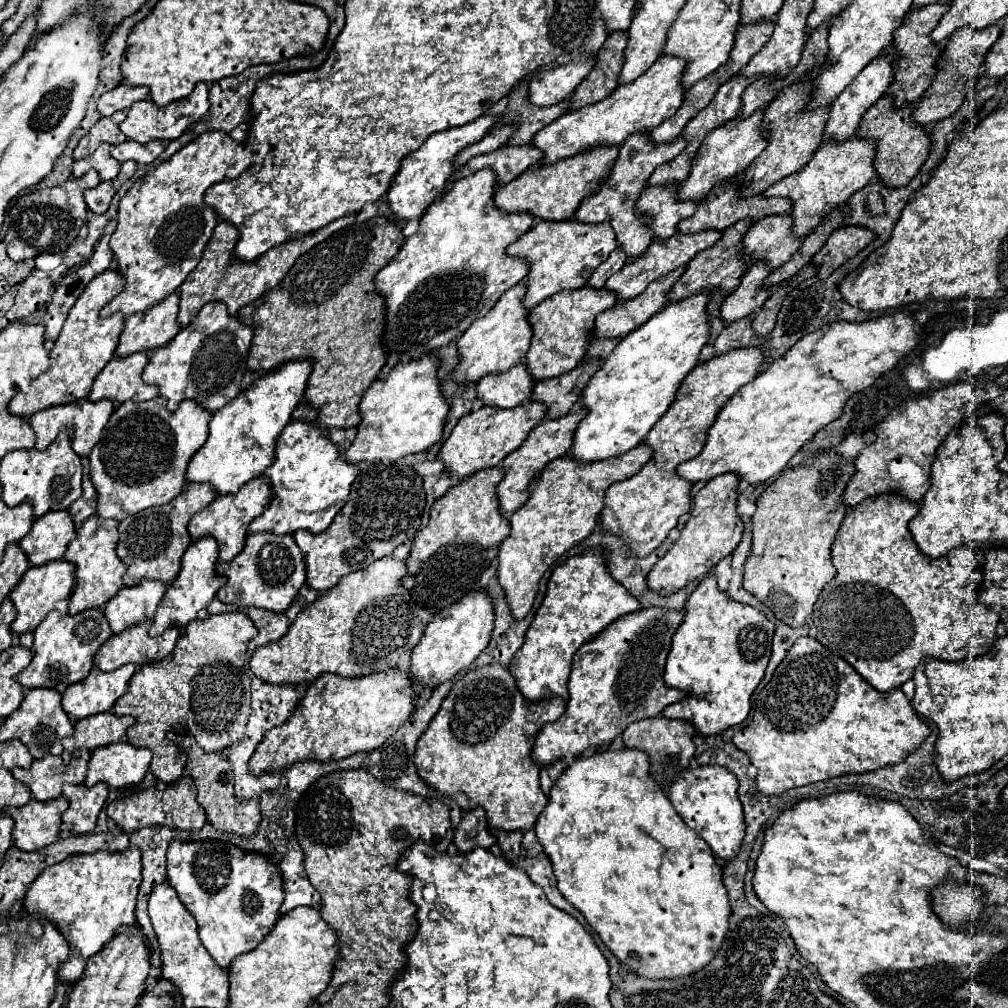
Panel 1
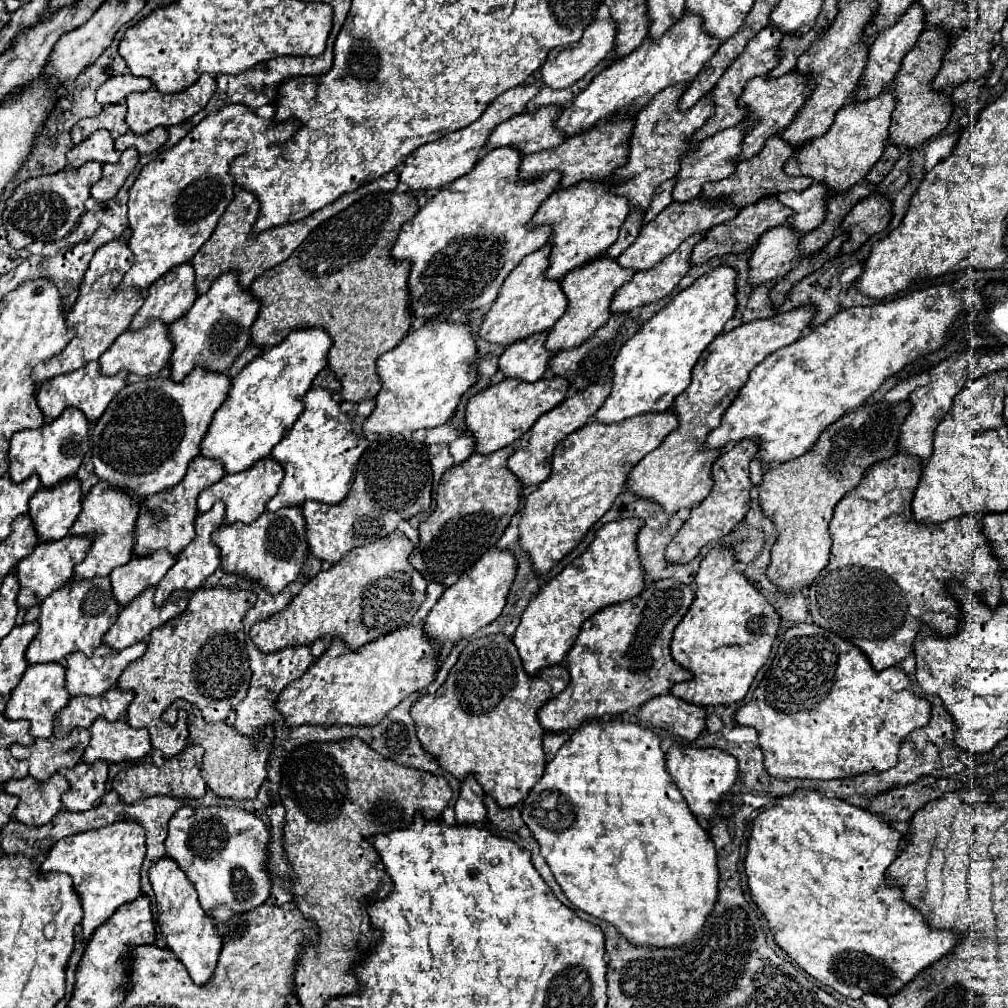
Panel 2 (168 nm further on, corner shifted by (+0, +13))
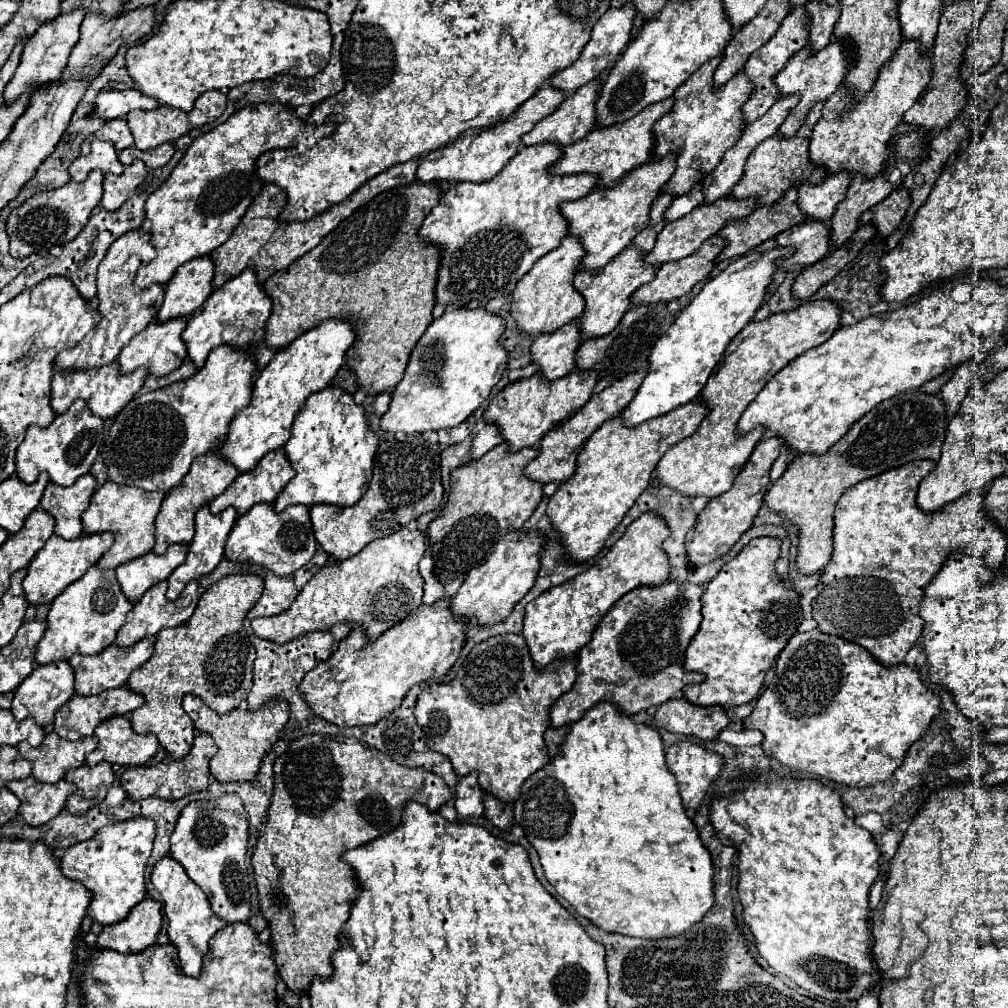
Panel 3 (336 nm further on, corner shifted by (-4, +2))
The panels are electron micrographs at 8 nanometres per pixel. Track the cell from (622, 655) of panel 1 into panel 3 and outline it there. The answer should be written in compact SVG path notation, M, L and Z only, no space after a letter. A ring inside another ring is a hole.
M668 581L662 585L654 585L654 587L642 585L642 587L636 587L634 591L626 593L608 611L608 615L598 623L590 643L586 643L578 651L578 667L576 667L578 679L572 685L572 689L568 693L564 693L552 705L552 713L550 713L552 727L562 727L562 725L582 719L586 709L594 707L600 701L610 701L610 703L618 705L618 709L624 711L626 715L634 715L642 709L658 707L668 699L682 697L684 685L702 683L704 681L702 673L684 671L684 665L682 665L684 653L702 621L702 613L700 613L702 593L704 593L704 589L700 585L680 585L676 581Z

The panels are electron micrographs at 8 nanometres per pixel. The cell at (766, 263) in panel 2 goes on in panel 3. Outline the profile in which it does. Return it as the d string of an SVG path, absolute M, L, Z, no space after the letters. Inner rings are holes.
M804 221L800 227L792 227L788 231L782 231L776 237L778 245L784 247L794 247L794 255L788 257L788 261L782 263L782 269L786 271L788 267L806 267L816 261L820 261L824 255L830 251L830 229L826 227L824 221Z

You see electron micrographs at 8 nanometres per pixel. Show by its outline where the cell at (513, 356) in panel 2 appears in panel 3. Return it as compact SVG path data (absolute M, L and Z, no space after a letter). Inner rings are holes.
M580 321L536 337L532 345L532 361L540 365L540 375L546 379L560 379L576 369L576 349L580 347Z

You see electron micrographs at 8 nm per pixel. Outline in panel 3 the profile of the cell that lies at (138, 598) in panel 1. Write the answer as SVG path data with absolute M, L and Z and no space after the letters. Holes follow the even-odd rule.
M172 545L172 549L168 549L168 553L164 555L156 555L152 551L132 559L132 561L126 561L122 565L116 567L116 577L118 577L118 583L124 591L124 595L130 599L130 601L138 601L152 585L164 581L170 577L170 573L186 559L186 545Z

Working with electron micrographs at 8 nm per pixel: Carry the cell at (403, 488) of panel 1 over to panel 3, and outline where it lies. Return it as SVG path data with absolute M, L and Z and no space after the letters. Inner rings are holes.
M404 437L400 441L382 441L376 453L374 477L364 497L352 509L336 509L336 505L314 505L310 509L316 541L332 559L348 559L362 551L374 539L386 537L412 519L436 509L444 489L440 483L440 445L422 437Z

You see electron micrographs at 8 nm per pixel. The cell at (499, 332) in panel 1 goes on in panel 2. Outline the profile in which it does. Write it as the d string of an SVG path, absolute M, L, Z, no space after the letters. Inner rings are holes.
M550 244L536 250L536 254L528 254L528 258L524 258L524 262L520 262L520 266L516 266L516 270L508 274L494 306L484 314L480 322L480 338L484 338L486 342L510 346L512 342L550 330L566 312L568 300L560 288L560 282L544 278L544 270L548 268L548 250Z

